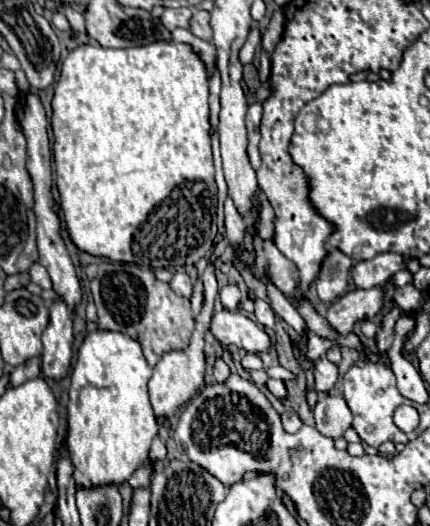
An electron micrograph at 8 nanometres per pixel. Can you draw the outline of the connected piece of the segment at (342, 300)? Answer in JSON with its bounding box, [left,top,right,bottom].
[325,287,383,335]

